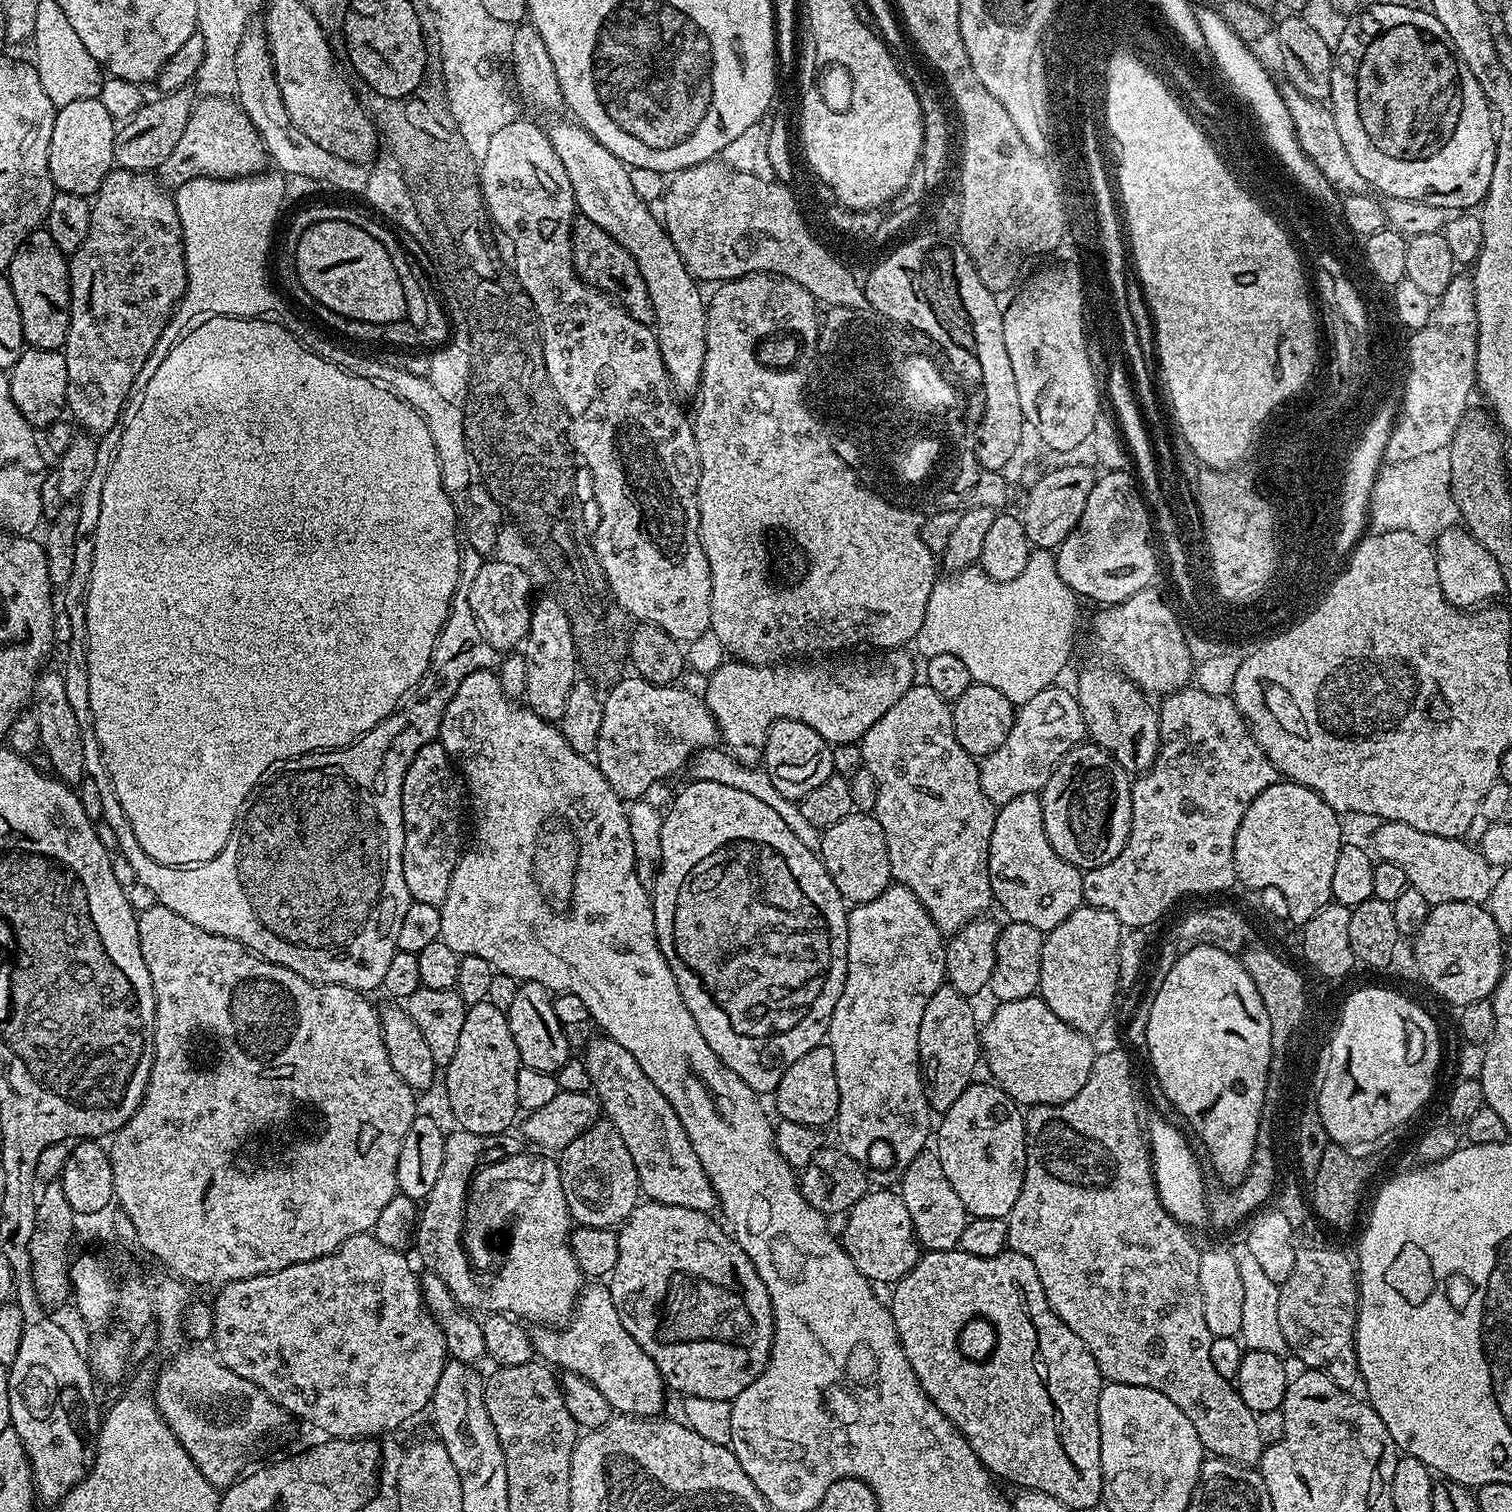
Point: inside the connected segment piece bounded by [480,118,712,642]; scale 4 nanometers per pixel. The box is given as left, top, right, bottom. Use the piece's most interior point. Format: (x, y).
(607, 366)

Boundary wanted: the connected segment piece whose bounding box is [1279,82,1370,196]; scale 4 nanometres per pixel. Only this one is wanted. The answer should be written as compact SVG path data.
M1287 82L1279 85L1279 91L1293 120L1297 142L1301 144L1307 158L1322 172L1334 192L1349 196L1368 196L1370 185L1366 178L1362 178L1362 174L1358 174L1358 170L1354 170L1354 162L1350 162L1350 154L1346 154L1346 145L1338 135L1338 125L1334 122L1331 107L1327 103L1306 98L1306 94L1302 94L1293 84Z

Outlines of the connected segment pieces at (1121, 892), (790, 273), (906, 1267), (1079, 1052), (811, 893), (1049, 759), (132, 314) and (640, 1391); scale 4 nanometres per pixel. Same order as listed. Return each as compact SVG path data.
M1185 686L1179 688L1177 692L1167 693L1163 697L1164 701L1159 701L1158 711L1160 714L1160 752L1152 764L1151 770L1135 777L1132 785L1132 825L1130 834L1126 838L1126 846L1122 846L1122 854L1114 858L1114 862L1106 862L1106 866L1087 869L1083 873L1082 894L1084 904L1089 908L1101 908L1110 910L1114 918L1128 930L1144 930L1147 924L1152 924L1155 920L1160 920L1164 916L1164 911L1171 906L1175 900L1180 900L1183 896L1204 896L1207 892L1224 892L1231 884L1237 883L1236 863L1234 862L1234 838L1238 826L1242 822L1242 814L1250 810L1250 802L1262 794L1272 784L1277 783L1278 773L1276 767L1266 758L1262 746L1257 742L1248 725L1244 723L1244 715L1238 710L1238 706L1233 702L1231 695L1215 696L1206 694L1206 690L1195 686Z
M719 159L707 160L675 173L667 181L662 205L662 223L668 237L674 242L688 273L697 282L704 280L736 280L752 272L767 272L785 280L798 282L814 299L828 308L864 310L869 307L861 281L840 260L828 253L828 248L808 229L800 208L796 205L797 193L787 183L775 179L763 180L755 171L736 172Z
M870 1190L848 1209L846 1219L842 1235L844 1249L868 1281L877 1285L895 1285L920 1260L922 1248L916 1239L916 1231L912 1229L910 1210L906 1210L906 1202L902 1202L899 1191Z
M1039 995L1006 1000L995 1005L988 1025L982 1028L982 1056L988 1060L991 1079L1009 1098L1020 1106L1061 1104L1090 1078L1090 1070L1098 1055L1085 1033L1071 1028Z
M693 779L691 783L677 794L668 812L666 808L663 813L662 854L654 887L650 892L656 940L678 982L682 1002L686 1002L686 1010L694 1014L694 1022L698 1022L698 1030L702 1030L702 1038L710 1042L710 1050L714 1050L720 1061L734 1070L734 1074L738 1074L738 1078L742 1078L750 1090L758 1094L772 1094L778 1082L782 1082L782 1074L786 1074L786 1070L790 1070L790 1066L794 1066L802 1054L810 1054L810 1050L825 1043L830 1018L834 1014L834 1006L838 1006L838 998L842 998L842 986L848 973L849 909L842 894L838 894L838 886L834 886L819 855L802 846L797 835L765 802L760 802L755 796L743 793L740 789L718 785L717 782Z
M1060 687L1042 690L1042 694L1034 694L1030 702L1019 705L1006 742L979 761L982 790L992 804L1005 804L1010 798L1018 798L1018 794L1043 792L1053 768L1062 757L1085 743L1086 729L1080 704L1069 689L1067 692Z
M116 168L102 182L91 206L86 242L71 253L68 261L72 309L62 351L68 375L67 411L80 428L84 427L81 429L92 434L103 434L121 423L125 415L124 403L136 380L138 384L141 379L142 366L150 358L155 343L187 290L187 266L184 265L182 226L175 199L161 187L155 175Z
M592 1282L583 1289L575 1304L575 1311L563 1326L540 1326L531 1333L535 1355L541 1361L564 1372L573 1372L590 1382L602 1393L605 1404L621 1416L656 1418L665 1411L666 1385L658 1366L634 1342L632 1335L622 1326L614 1306L611 1287Z

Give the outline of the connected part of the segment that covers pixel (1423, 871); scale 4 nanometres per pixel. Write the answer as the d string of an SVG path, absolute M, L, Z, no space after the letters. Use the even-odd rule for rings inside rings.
M1389 820L1379 825L1371 847L1379 859L1399 866L1414 890L1419 890L1431 906L1442 902L1484 904L1491 894L1494 868L1475 847L1460 838L1442 838L1438 834L1422 834L1406 822Z

